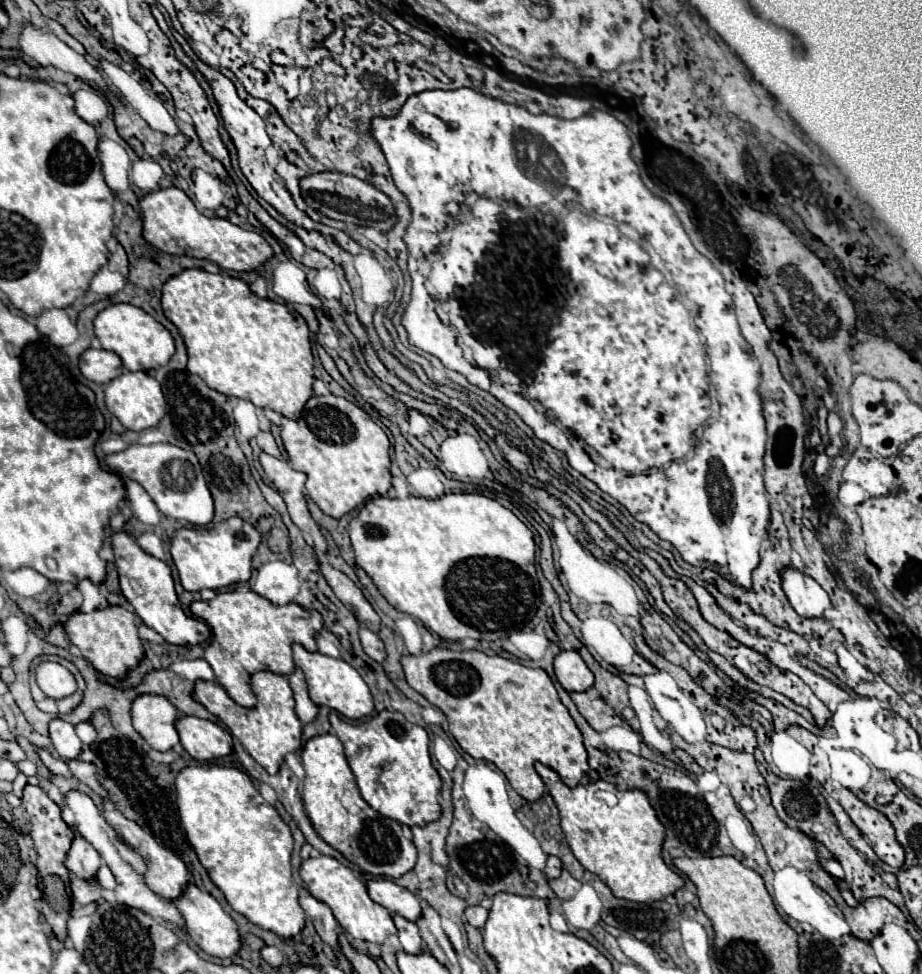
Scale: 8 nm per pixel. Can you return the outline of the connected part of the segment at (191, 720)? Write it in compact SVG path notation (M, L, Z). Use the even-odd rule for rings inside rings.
M195 716L177 720L181 746L199 762L215 760L231 754L231 734L219 724Z

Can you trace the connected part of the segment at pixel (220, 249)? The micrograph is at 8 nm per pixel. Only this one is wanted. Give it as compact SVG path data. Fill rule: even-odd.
M169 186L145 194L139 200L139 210L143 220L143 238L159 252L205 258L215 262L223 270L235 270L235 272L255 270L273 256L273 250L263 236L243 230L225 218L203 216L181 188Z

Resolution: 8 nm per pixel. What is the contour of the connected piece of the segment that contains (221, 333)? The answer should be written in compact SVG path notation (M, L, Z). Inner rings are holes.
M183 270L169 278L163 284L161 306L165 318L171 320L183 336L189 356L189 372L199 374L209 388L249 400L259 408L271 408L285 418L297 418L301 414L301 408L313 394L313 354L309 328L301 314L287 304L257 298L243 280L225 274L209 274L205 270Z

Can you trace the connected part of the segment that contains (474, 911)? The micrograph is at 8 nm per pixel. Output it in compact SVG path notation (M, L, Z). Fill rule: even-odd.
M469 906L467 910L465 910L465 920L471 924L471 926L475 926L475 928L483 928L485 926L485 922L487 922L487 910L483 908L483 906Z

